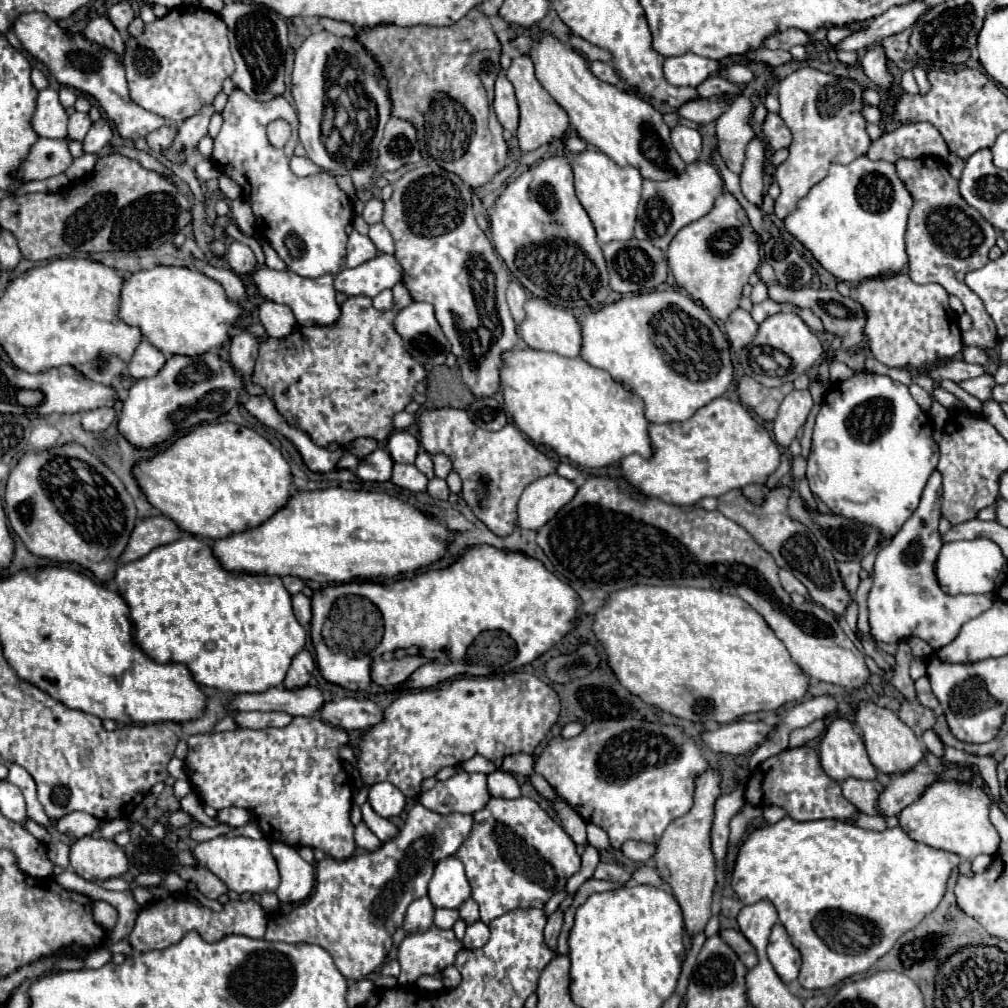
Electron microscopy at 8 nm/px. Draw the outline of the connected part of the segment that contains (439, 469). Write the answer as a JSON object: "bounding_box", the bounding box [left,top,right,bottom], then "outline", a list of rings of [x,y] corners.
{"bounding_box":[433,454,451,478],"outline":[[[435,454],[433,462],[435,462],[435,476],[447,478],[447,474],[451,472],[451,460],[445,454]]]}

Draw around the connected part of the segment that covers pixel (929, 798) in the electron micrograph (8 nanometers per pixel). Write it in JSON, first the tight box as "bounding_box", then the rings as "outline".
{"bounding_box":[899,782,999,860],"outline":[[[935,782],[925,794],[901,810],[899,822],[909,838],[927,844],[937,850],[953,852],[965,860],[973,860],[979,854],[993,856],[999,848],[999,834],[989,820],[991,798],[979,786],[967,786],[957,782]]]}

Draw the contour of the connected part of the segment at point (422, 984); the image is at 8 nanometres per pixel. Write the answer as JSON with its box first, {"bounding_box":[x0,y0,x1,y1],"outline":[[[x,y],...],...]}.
{"bounding_box":[417,976,443,992],"outline":[[[421,976],[421,978],[417,980],[417,986],[419,986],[421,990],[427,990],[427,992],[443,990],[443,982],[441,982],[439,978],[435,978],[435,976]]]}

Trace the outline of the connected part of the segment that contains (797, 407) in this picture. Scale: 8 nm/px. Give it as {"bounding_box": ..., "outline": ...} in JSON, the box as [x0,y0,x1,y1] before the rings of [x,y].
{"bounding_box":[773,390,813,446],"outline":[[[793,390],[785,396],[779,406],[777,418],[773,422],[773,434],[779,446],[789,446],[797,436],[799,428],[805,424],[805,418],[813,406],[813,398],[809,390]]]}

